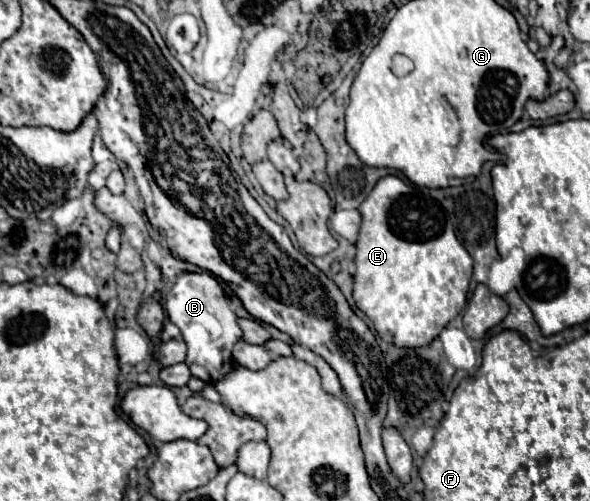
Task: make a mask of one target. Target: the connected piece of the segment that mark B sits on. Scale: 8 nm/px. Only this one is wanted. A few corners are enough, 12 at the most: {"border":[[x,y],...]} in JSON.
{"border":[[178,275],[164,299],[196,379],[236,367],[242,329],[214,275]]}

